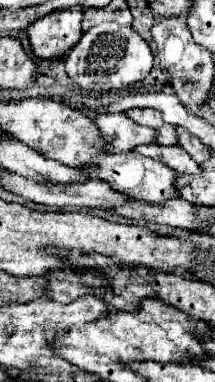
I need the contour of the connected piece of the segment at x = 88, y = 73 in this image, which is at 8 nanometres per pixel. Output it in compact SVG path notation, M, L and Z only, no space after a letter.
M101 23L83 33L81 41L71 49L65 59L65 71L69 79L85 91L109 91L123 89L141 81L153 67L153 53L143 37L129 25Z

